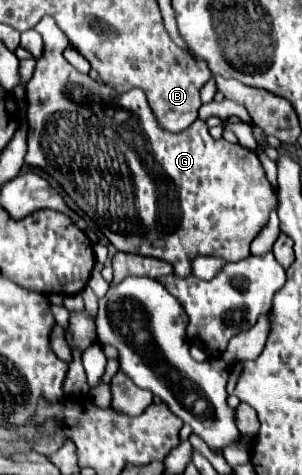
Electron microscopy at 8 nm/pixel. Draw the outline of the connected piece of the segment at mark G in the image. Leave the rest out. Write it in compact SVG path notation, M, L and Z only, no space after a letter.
M45 16L37 26L35 30L43 36L43 42L45 42L45 50L43 50L43 56L37 58L37 66L35 66L35 72L33 72L33 78L29 80L27 84L27 120L29 120L29 136L27 136L27 142L29 142L29 150L27 150L27 156L25 156L25 162L35 166L35 168L41 168L45 170L49 176L53 176L61 186L63 190L77 202L77 206L99 226L99 230L109 238L109 242L117 248L117 250L123 250L123 252L135 252L135 254L143 254L143 256L153 256L153 258L161 258L161 260L167 260L175 266L175 274L177 276L187 276L191 272L191 260L197 256L197 254L205 254L205 256L219 256L227 262L237 262L237 260L243 260L247 258L251 252L249 252L249 244L253 242L253 238L257 236L257 232L263 228L263 224L267 222L267 216L273 208L279 206L279 196L275 194L273 186L269 184L267 180L267 174L257 158L257 154L253 150L247 150L239 144L229 144L225 138L219 138L215 140L209 130L207 130L207 124L203 120L195 120L195 124L191 124L191 128L183 130L183 132L167 132L167 130L159 130L157 126L157 120L147 104L147 98L143 94L143 90L129 90L125 94L117 94L113 88L105 86L103 82L97 82L93 78L89 78L87 74L81 74L77 72L63 56L65 48L69 46L69 40L67 36L63 36L63 32L59 30L59 26L55 24L55 20L51 20L51 16Z

